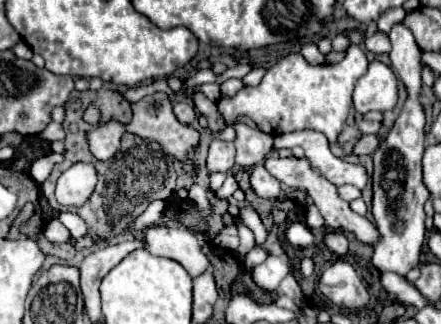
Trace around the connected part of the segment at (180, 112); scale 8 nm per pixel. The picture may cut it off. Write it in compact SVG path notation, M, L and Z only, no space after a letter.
M179 101L173 105L173 113L181 123L191 123L193 119L197 119L197 113L193 109L193 105L189 101Z

